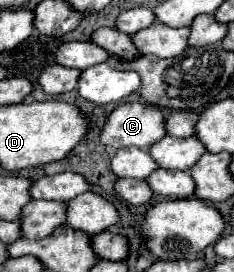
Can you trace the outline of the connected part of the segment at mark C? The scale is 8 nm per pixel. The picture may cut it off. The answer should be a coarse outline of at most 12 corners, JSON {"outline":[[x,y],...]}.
{"outline":[[124,103],[108,115],[100,141],[150,149],[164,135],[164,113]]}

